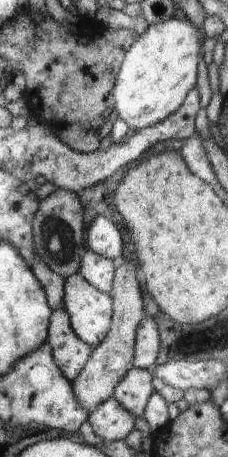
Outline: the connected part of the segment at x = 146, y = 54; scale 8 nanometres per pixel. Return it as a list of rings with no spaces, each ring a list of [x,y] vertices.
[[[169,17],[167,21],[149,24],[137,43],[126,53],[125,63],[114,85],[112,93],[115,103],[115,113],[118,119],[127,123],[128,135],[132,135],[139,129],[149,128],[164,121],[171,113],[174,113],[184,103],[189,91],[197,85],[197,68],[201,58],[201,35],[198,29],[192,25],[189,19],[180,20]]]

